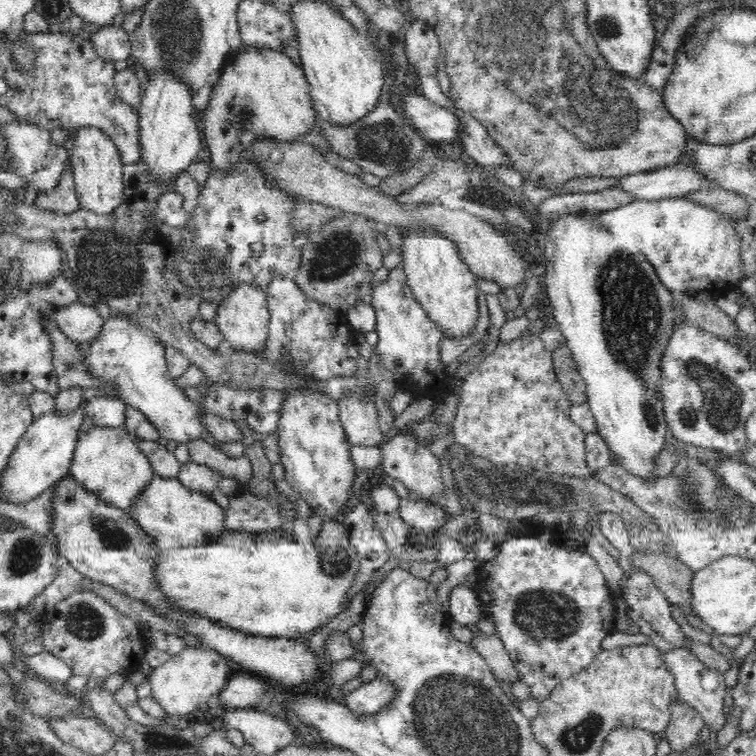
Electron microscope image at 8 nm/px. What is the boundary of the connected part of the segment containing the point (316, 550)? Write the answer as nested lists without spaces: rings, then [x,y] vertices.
[[[326,519],[320,538],[308,546],[296,542],[276,544],[264,538],[254,538],[254,535],[254,532],[225,529],[224,534],[200,546],[161,549],[156,570],[161,592],[185,613],[209,617],[218,625],[229,626],[252,636],[299,639],[304,632],[312,634],[314,628],[331,622],[342,610],[344,596],[361,570],[358,551],[350,544],[349,533],[342,523]]]

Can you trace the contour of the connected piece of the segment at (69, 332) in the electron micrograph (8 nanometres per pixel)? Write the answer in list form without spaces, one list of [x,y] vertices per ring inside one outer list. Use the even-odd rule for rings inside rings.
[[[79,302],[54,311],[52,320],[70,340],[80,343],[88,343],[96,338],[104,324],[96,308]]]

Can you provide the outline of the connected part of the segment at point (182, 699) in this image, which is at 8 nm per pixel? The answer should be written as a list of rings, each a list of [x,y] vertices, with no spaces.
[[[186,648],[153,669],[147,681],[152,699],[165,711],[166,717],[182,718],[196,714],[197,708],[226,686],[229,668],[226,657],[214,649]]]

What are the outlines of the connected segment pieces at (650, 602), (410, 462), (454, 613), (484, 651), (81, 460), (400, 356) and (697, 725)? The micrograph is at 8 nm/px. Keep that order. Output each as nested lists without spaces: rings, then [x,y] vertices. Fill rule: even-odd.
[[[632,572],[624,600],[630,613],[648,622],[664,641],[691,652],[692,642],[672,618],[672,605],[666,601],[648,574]]]
[[[406,430],[392,437],[381,450],[382,466],[387,476],[392,476],[402,482],[410,493],[422,500],[427,497],[444,496],[445,488],[442,476],[440,475],[440,463],[438,458],[425,447],[426,444],[420,444]]]
[[[463,582],[450,592],[449,614],[456,623],[465,627],[477,624],[478,618],[485,615],[485,613],[474,588],[466,587]]]
[[[477,632],[470,646],[484,658],[494,676],[503,686],[508,687],[509,682],[518,680],[518,671],[514,669],[514,663],[498,636],[486,636],[482,632]]]
[[[93,425],[88,430],[78,432],[69,474],[100,499],[127,511],[134,504],[137,495],[150,484],[155,472],[148,457],[137,445],[137,439],[132,439],[124,427]]]
[[[402,265],[390,269],[387,278],[374,286],[369,302],[376,313],[377,342],[372,351],[380,365],[392,373],[396,392],[408,393],[414,400],[430,398],[436,405],[442,402],[449,394],[448,383],[453,379],[440,358],[445,335],[413,296]]]
[[[680,698],[672,699],[668,710],[670,710],[670,720],[664,735],[672,750],[682,752],[691,749],[700,734],[700,728],[705,724],[703,717]]]

